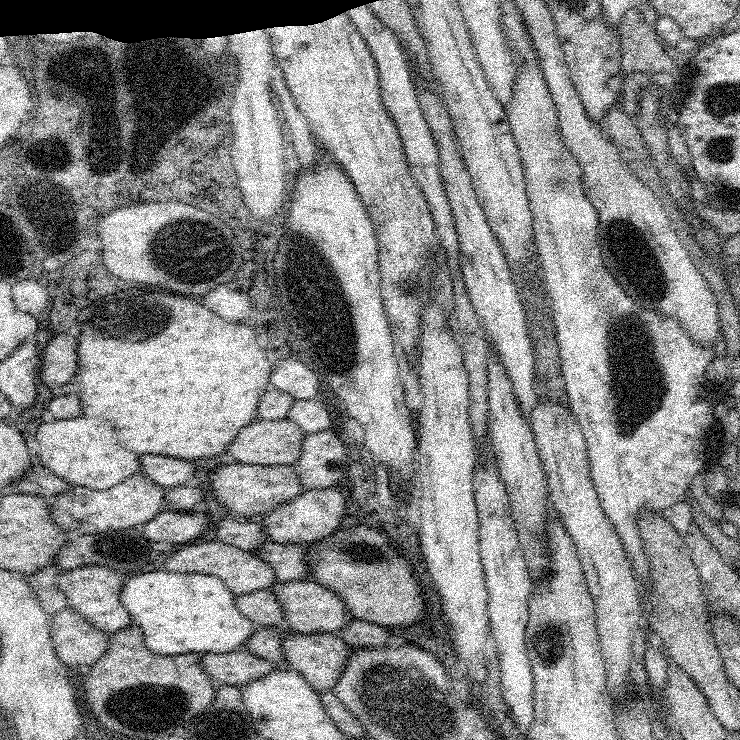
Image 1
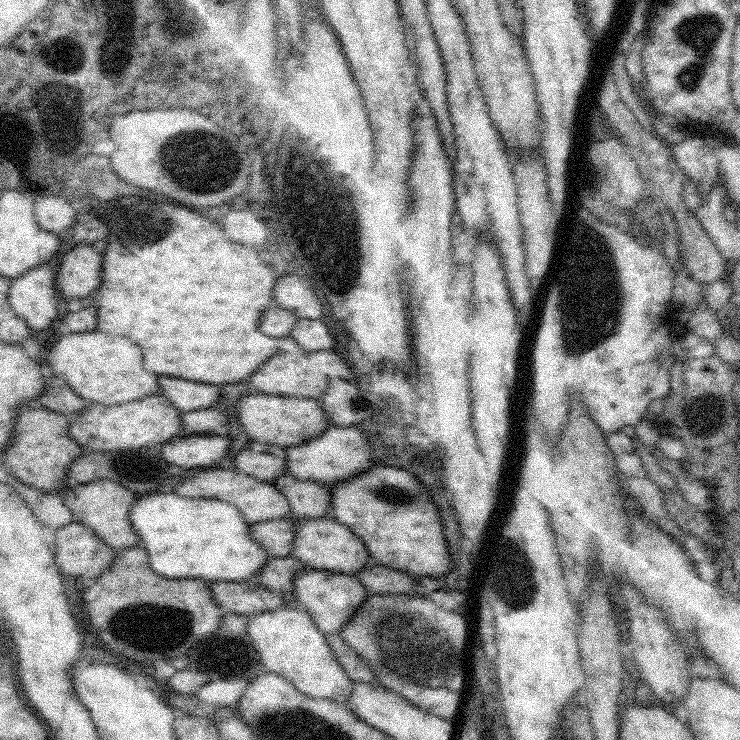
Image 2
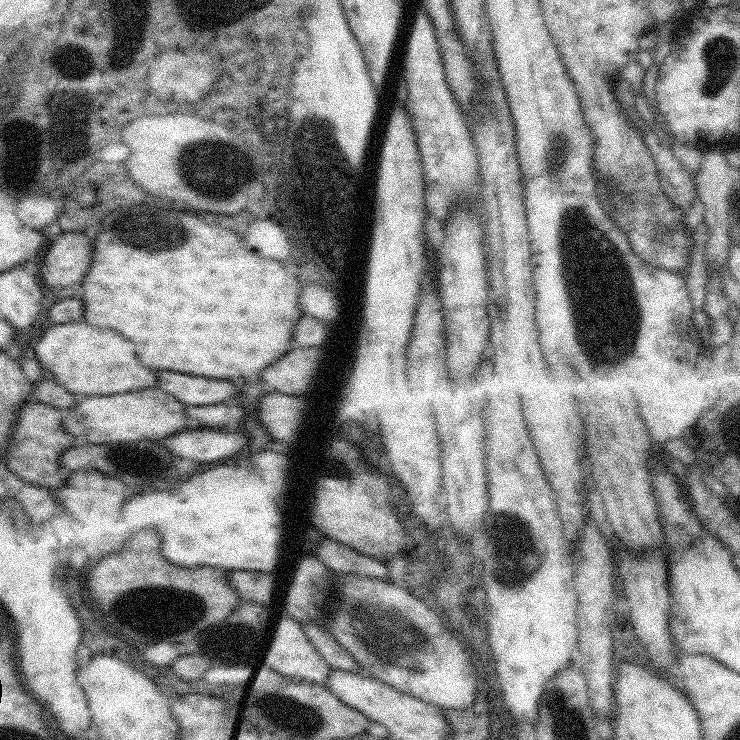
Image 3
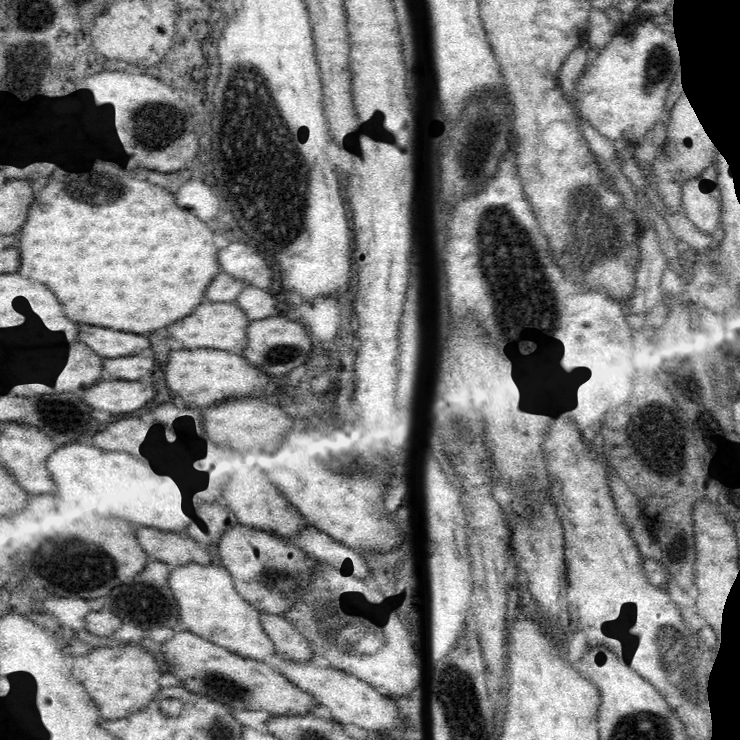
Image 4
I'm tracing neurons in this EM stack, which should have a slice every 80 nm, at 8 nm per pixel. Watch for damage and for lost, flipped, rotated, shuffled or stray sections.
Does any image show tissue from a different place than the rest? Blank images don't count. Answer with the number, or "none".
none

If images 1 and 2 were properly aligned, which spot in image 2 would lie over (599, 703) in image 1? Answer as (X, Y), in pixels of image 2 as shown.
(567, 652)

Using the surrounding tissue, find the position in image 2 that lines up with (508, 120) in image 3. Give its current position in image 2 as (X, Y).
(543, 114)

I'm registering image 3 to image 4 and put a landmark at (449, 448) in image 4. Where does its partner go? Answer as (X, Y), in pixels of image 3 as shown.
(552, 456)

